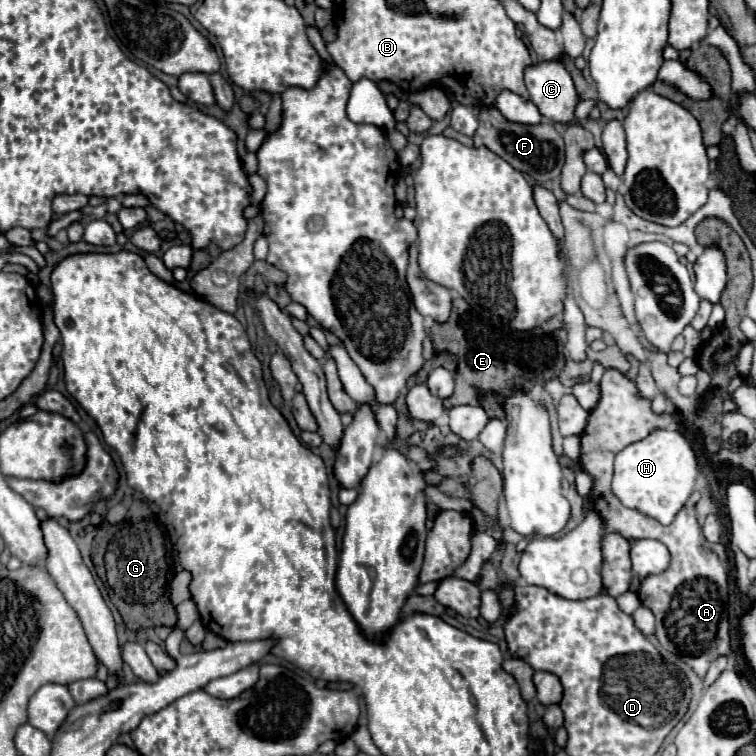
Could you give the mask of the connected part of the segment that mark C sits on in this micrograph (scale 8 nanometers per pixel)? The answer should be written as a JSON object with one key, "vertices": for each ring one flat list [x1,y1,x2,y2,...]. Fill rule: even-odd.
{"vertices":[[542,60,538,64,524,68,524,80,530,100,538,106,542,116,546,116,552,122,564,122,564,124,574,118,574,106,578,102,578,94,568,70,560,60]]}

